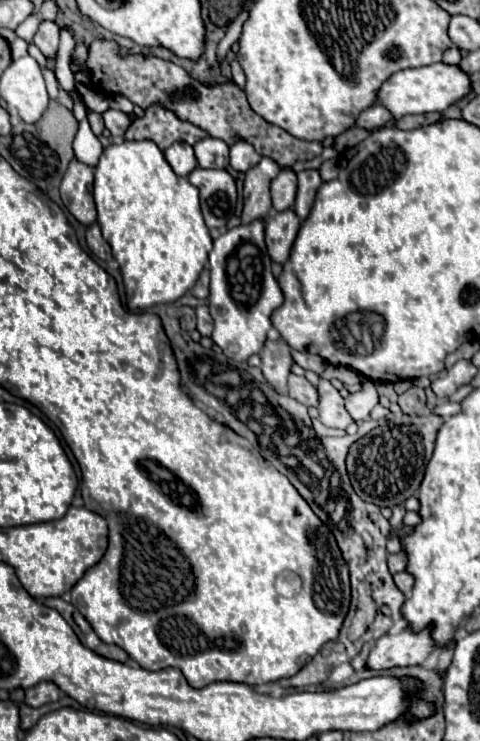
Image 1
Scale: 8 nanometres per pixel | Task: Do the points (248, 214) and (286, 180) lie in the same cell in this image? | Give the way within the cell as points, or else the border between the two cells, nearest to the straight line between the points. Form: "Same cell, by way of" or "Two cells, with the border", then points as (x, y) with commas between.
Two cells, with the border (273, 211), (271, 199), (271, 183), (272, 180), (280, 173), (281, 168)

